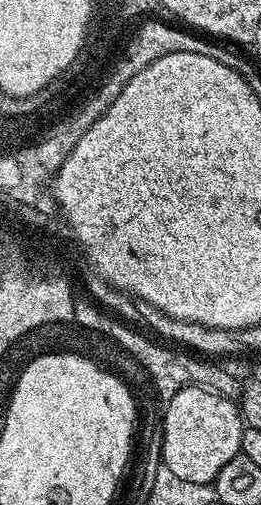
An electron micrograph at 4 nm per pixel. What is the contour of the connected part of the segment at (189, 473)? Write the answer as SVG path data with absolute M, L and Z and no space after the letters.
M189 386L176 392L174 403L161 415L162 456L160 462L172 470L173 475L195 484L213 483L214 477L241 451L244 419L239 403L225 398L203 386Z

